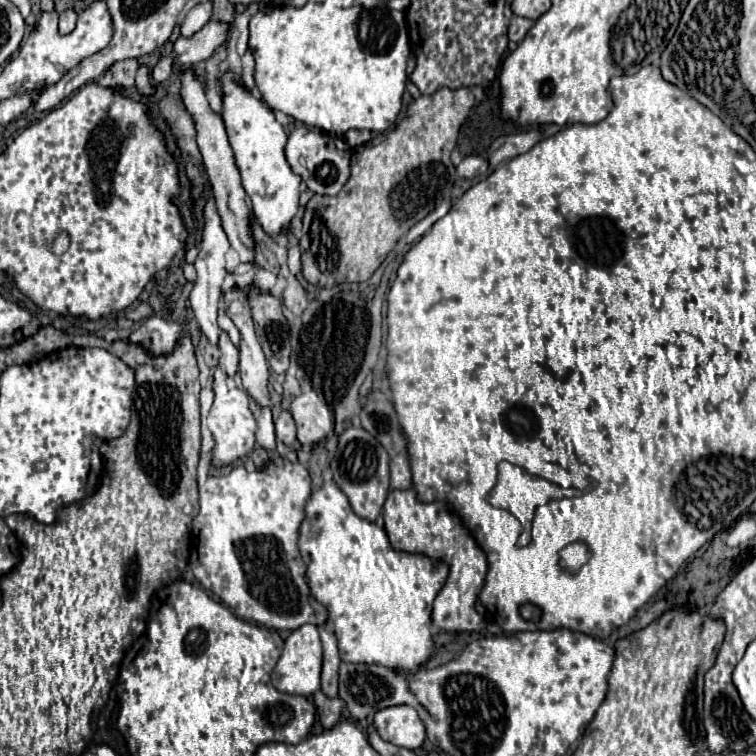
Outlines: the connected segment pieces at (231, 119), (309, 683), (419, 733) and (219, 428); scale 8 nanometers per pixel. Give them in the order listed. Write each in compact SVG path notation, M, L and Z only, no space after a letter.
M225 71L221 77L221 89L223 107L219 115L225 123L243 187L251 199L253 215L269 235L277 235L281 229L291 225L291 219L297 213L301 185L301 177L293 173L285 159L285 127L275 119L273 109L269 109L261 99L253 97L253 93L249 93L245 85L237 81L233 71Z
M307 623L297 627L295 631L291 631L291 635L285 639L285 649L283 655L279 657L273 673L271 673L271 681L275 685L275 689L283 691L283 693L291 693L291 695L303 695L309 697L319 689L319 675L321 675L321 639L319 639L319 631L315 625Z
M397 705L387 707L375 713L373 725L381 739L407 747L407 749L419 749L425 739L425 727L417 715L417 711L409 705Z
M219 365L215 367L215 373L213 373L213 393L215 393L215 401L213 401L211 411L207 415L207 427L213 435L215 445L209 451L209 463L211 463L211 467L219 469L219 467L227 467L227 465L235 463L237 459L241 459L253 451L257 423L255 423L255 417L249 409L251 397L247 393L239 393L237 389L229 389L225 373L221 371Z

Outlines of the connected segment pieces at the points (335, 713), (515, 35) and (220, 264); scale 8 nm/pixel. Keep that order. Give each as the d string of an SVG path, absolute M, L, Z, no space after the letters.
M317 691L317 693L313 695L313 701L315 701L315 707L317 707L317 715L319 715L321 725L323 725L325 729L335 727L335 725L339 723L339 719L341 719L341 711L343 711L345 703L343 703L339 697L327 699L321 691Z
M513 17L511 25L509 25L509 39L511 41L521 41L525 37L525 33L533 27L533 19L525 19L525 17Z
M207 189L207 207L205 207L205 229L203 229L203 241L201 241L201 251L199 251L199 257L195 261L195 269L197 269L197 281L195 281L195 287L191 291L191 309L199 321L199 327L201 327L201 333L207 337L209 345L217 345L217 339L219 339L219 325L217 325L217 307L219 307L219 297L221 297L221 285L223 285L223 279L225 279L225 253L229 251L229 241L227 241L227 235L221 227L221 219L219 219L219 213L217 213L217 207L215 207L215 197L211 193L211 189Z

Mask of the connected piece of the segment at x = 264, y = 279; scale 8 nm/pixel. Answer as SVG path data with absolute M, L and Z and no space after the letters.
M259 269L257 275L255 275L255 279L253 279L253 283L255 283L259 289L263 289L263 291L271 291L273 285L275 285L275 275L273 275L271 271Z

